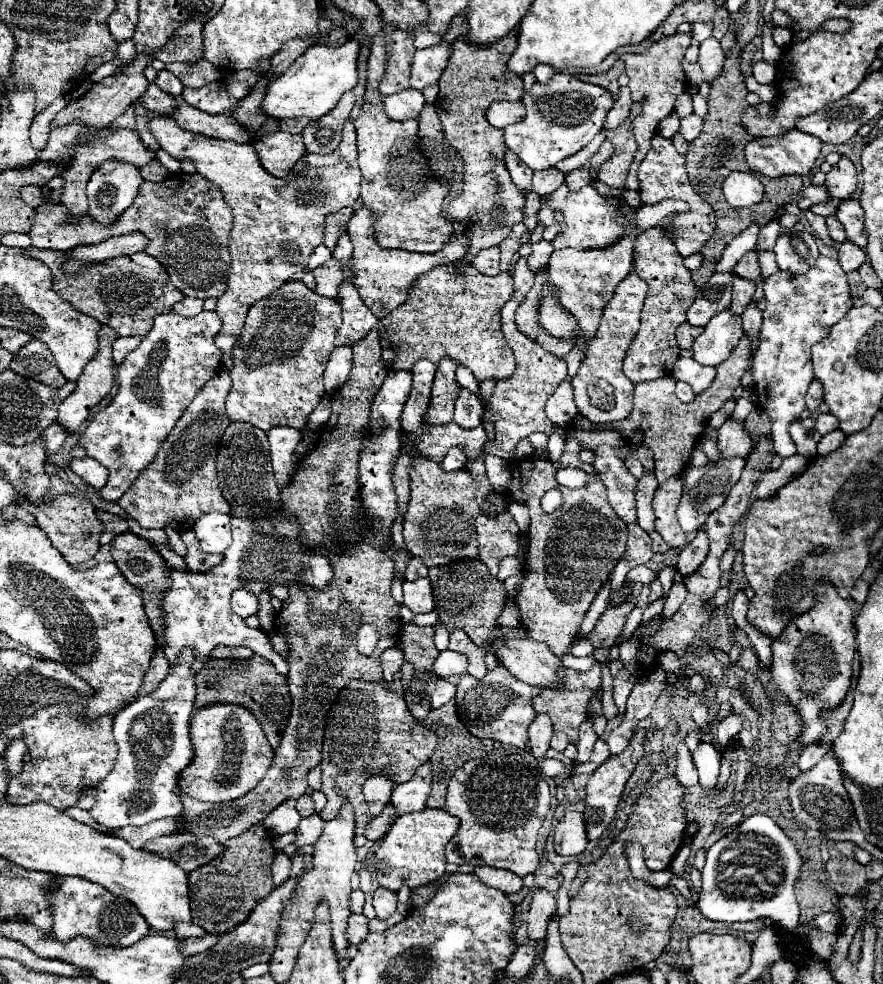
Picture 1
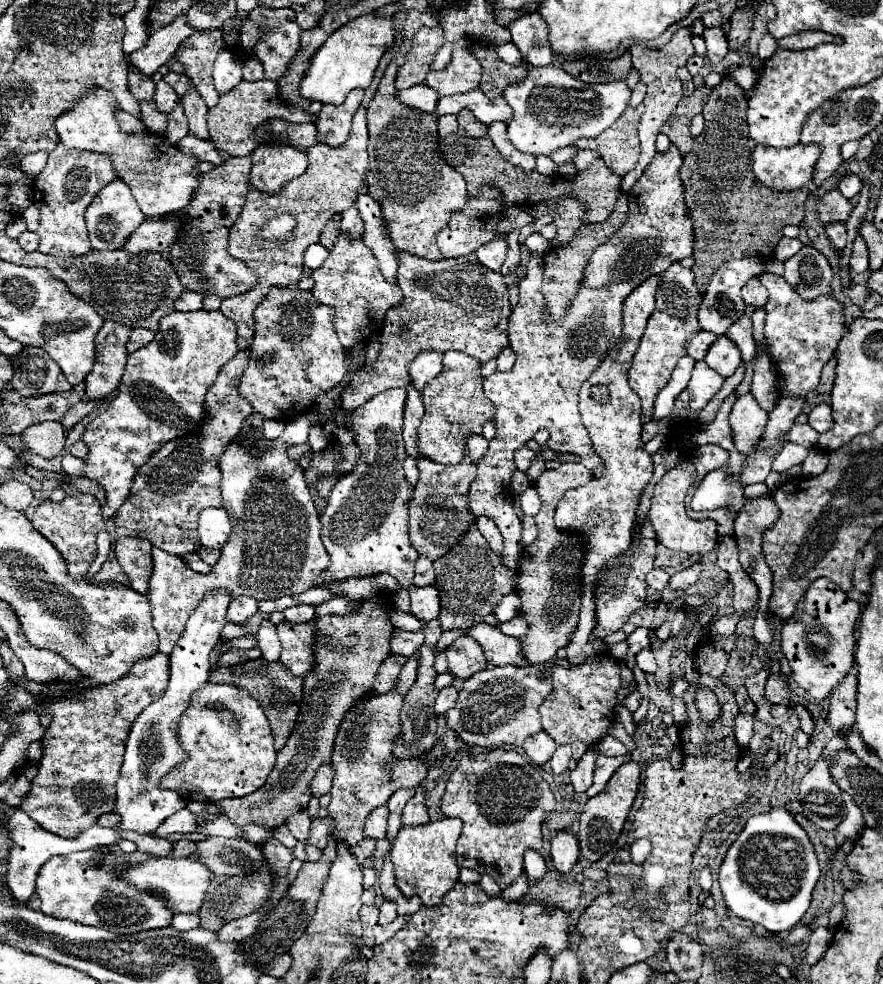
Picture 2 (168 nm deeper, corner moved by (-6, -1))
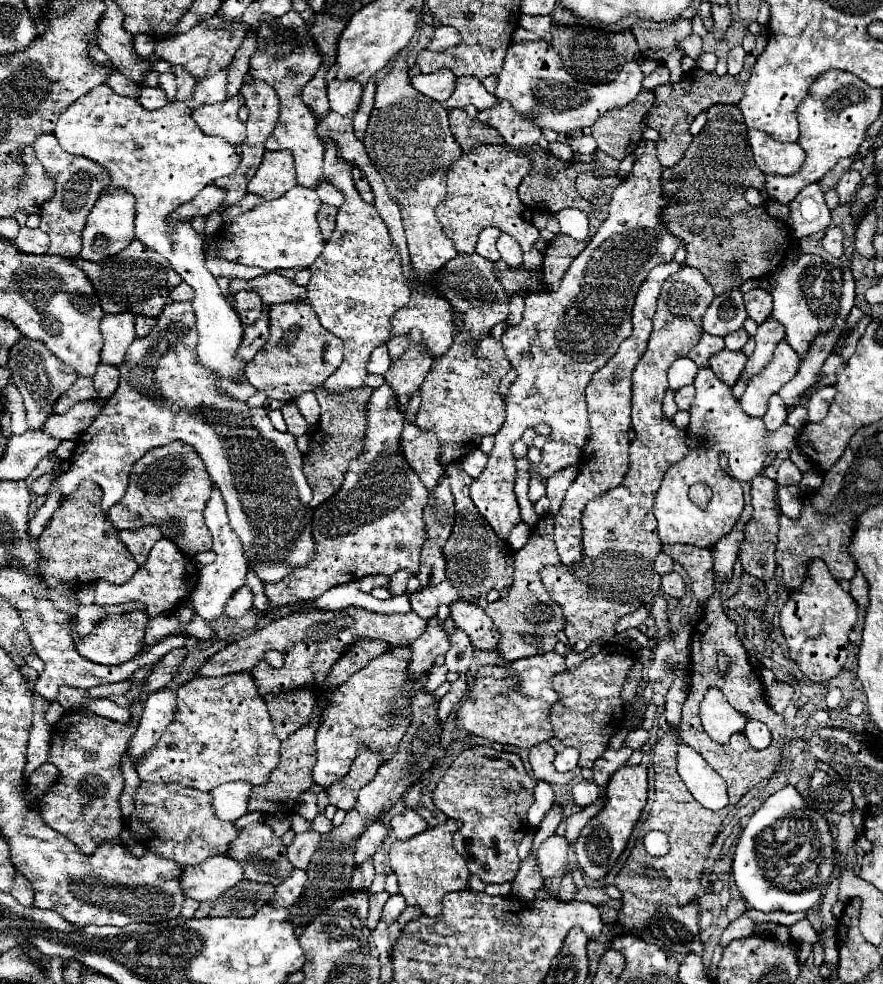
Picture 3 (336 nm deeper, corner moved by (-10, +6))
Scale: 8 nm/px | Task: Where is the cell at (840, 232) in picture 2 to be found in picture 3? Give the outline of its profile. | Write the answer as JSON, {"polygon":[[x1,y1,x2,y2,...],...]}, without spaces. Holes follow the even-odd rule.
{"polygon":[[829,228,825,238,823,238,823,248,835,256,835,258,841,258,843,256,843,230,841,228]]}

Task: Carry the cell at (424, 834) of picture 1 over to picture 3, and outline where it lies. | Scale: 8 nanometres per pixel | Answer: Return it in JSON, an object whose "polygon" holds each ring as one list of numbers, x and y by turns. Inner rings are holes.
{"polygon":[[445,820,435,828,427,828,425,832,409,838,409,840,395,840,389,850,389,864,393,872,399,876,399,894,405,896,407,904,421,906,423,914,439,916,441,914,441,900,447,892,467,888,469,870,465,858,457,854,453,846,453,832,461,828,459,820]]}

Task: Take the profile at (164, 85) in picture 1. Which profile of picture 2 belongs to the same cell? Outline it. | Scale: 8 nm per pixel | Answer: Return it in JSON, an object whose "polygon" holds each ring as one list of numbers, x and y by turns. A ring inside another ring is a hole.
{"polygon":[[159,81,155,85,153,103,155,103,155,109,159,109,159,113,169,113,179,103,179,95,167,83]]}

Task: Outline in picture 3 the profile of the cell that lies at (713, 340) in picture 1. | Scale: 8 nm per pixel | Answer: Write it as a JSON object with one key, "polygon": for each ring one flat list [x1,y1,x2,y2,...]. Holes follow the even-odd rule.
{"polygon":[[723,348,721,352,717,352,709,358,711,370,731,388,735,386,745,362,747,362,747,356,743,352,739,352,739,350,733,352,733,350,727,350,727,348]]}

